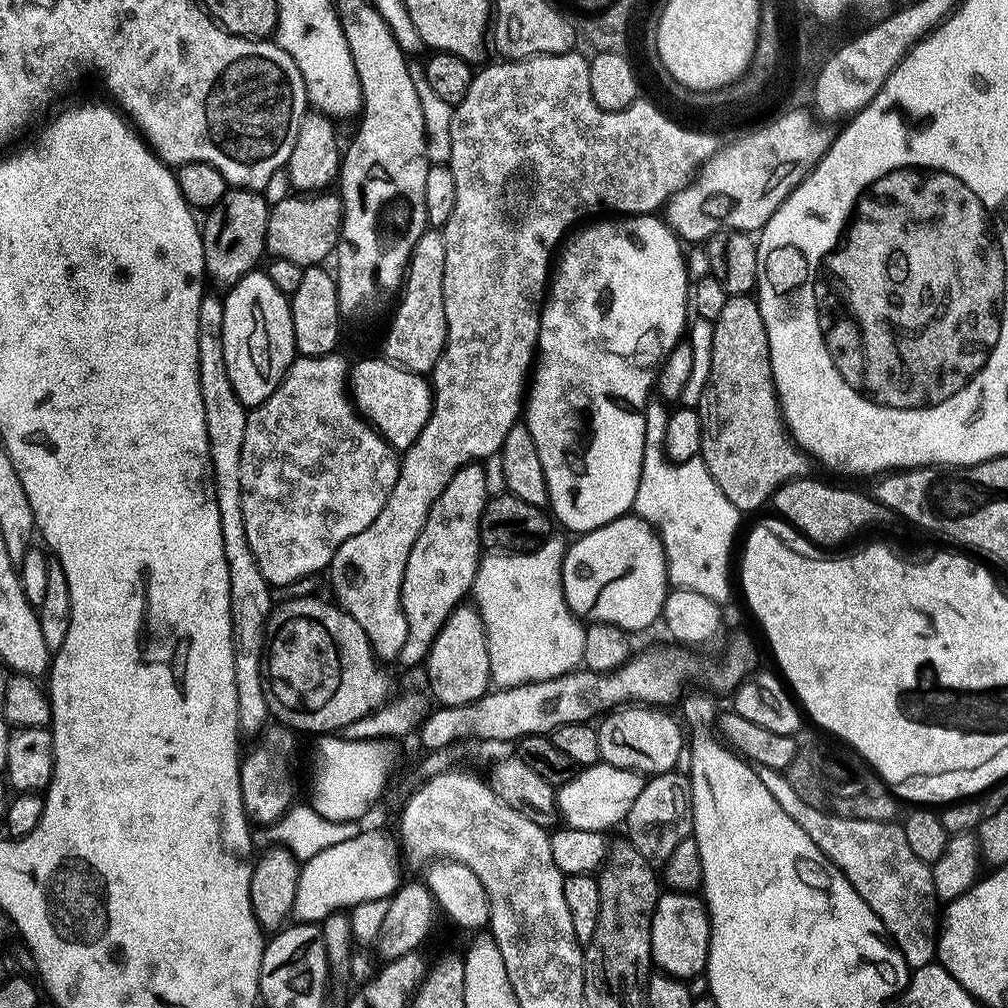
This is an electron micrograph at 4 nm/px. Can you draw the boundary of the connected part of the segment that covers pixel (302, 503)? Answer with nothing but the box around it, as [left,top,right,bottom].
[242,354,402,589]

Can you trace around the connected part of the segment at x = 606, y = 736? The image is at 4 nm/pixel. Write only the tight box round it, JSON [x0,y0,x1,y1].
[599,706,686,778]

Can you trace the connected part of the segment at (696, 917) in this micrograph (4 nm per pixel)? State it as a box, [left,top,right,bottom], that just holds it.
[652,891,712,982]

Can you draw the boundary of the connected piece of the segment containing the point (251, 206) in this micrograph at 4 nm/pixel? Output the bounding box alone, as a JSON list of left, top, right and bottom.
[202,190,269,290]

